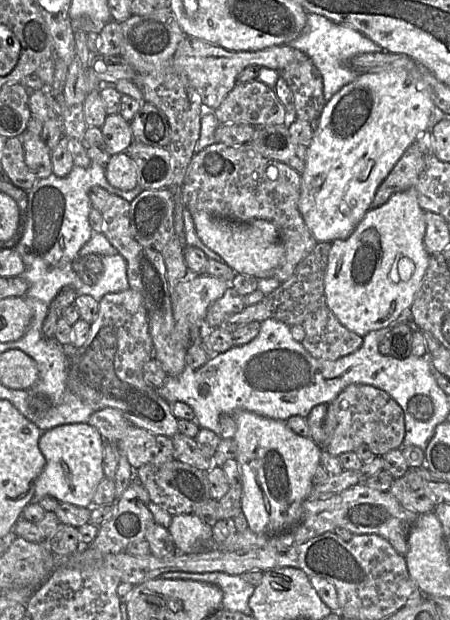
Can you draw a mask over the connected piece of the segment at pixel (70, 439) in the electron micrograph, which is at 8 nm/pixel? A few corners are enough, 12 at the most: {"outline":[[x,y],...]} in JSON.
{"outline":[[88,423],[41,434],[46,465],[32,502],[90,508],[105,478],[104,439]]}

